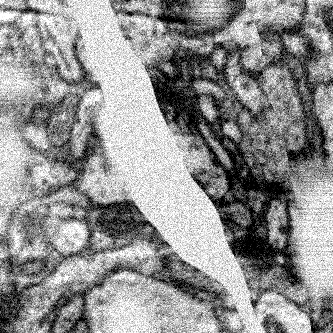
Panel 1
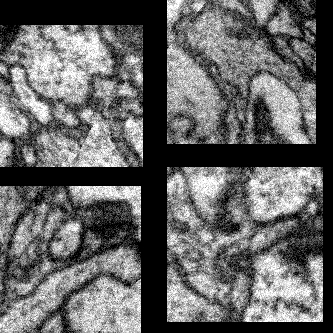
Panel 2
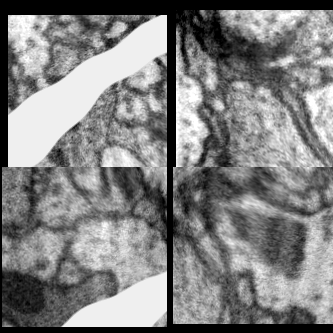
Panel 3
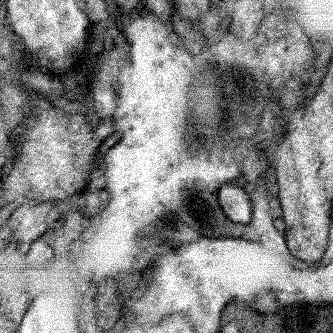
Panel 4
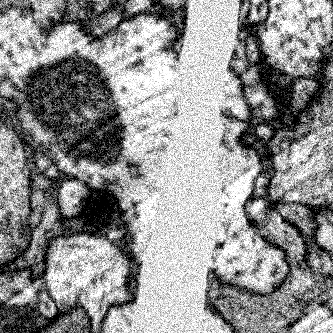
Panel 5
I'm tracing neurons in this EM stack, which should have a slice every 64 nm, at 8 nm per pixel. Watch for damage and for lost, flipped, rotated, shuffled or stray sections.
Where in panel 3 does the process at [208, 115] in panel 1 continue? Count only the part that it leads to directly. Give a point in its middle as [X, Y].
[202, 64]

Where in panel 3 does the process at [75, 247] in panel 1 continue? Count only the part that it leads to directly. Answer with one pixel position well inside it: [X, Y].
[86, 170]

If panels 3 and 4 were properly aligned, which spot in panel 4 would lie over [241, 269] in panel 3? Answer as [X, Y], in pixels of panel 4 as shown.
[247, 129]

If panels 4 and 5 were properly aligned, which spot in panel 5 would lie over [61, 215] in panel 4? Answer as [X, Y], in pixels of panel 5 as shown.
[286, 220]

